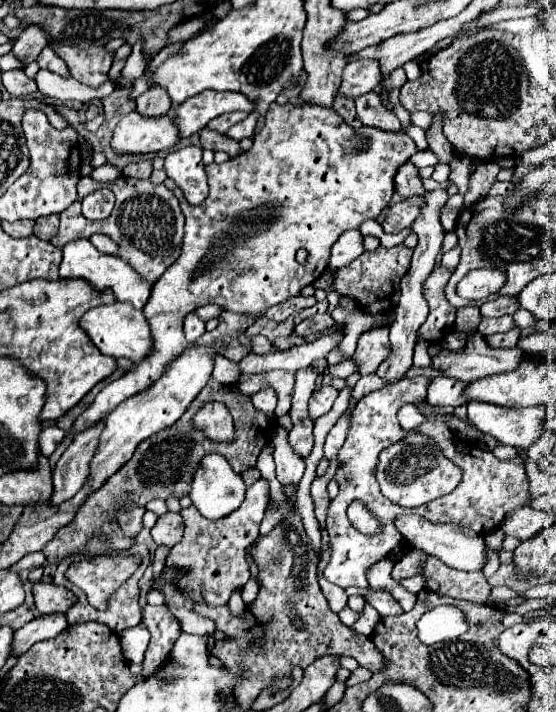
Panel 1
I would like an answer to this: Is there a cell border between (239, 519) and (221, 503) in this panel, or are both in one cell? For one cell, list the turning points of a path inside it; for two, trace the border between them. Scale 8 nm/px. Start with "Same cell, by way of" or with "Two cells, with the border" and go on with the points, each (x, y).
Two cells, with the border (192, 505), (206, 518), (224, 518), (224, 516), (231, 514), (242, 505), (247, 488)

